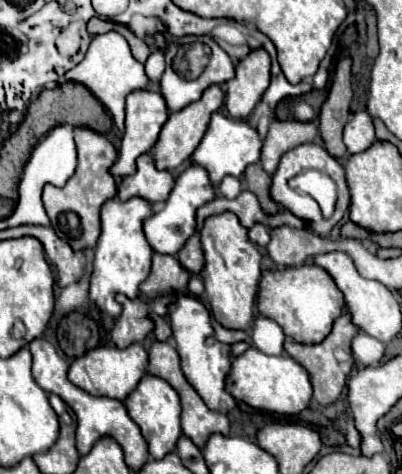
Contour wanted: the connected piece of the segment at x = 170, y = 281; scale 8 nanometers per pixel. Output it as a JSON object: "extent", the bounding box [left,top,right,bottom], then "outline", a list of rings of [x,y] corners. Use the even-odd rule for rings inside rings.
{"extent":[141,254,189,298],"outline":[[[153,254],[153,266],[149,278],[141,284],[141,296],[159,298],[163,294],[187,292],[189,272],[177,262],[175,256]]]}

